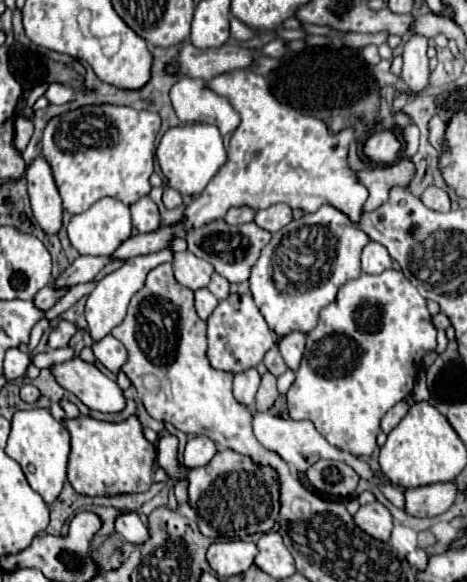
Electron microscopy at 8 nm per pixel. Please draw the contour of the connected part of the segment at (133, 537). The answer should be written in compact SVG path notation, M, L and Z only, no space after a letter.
M126 513L126 515L120 515L116 519L116 531L130 543L134 545L142 545L150 533L148 533L148 527L140 521L140 517L136 513Z

